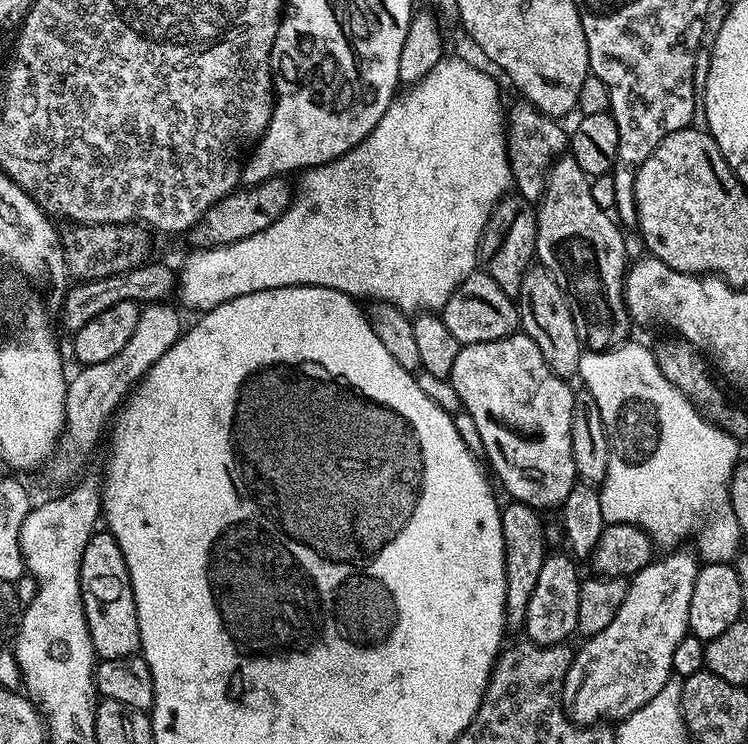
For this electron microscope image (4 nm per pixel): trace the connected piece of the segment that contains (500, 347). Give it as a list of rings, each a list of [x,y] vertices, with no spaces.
[[[517,330],[511,336],[490,342],[463,345],[454,359],[450,379],[463,411],[468,412],[478,425],[478,434],[482,434],[483,455],[488,456],[497,478],[512,495],[509,497],[537,510],[559,509],[566,494],[570,494],[578,482],[570,446],[570,422],[574,414],[576,392],[565,377],[554,374],[554,370],[546,366],[546,358],[542,358],[542,350],[534,346],[534,338]]]

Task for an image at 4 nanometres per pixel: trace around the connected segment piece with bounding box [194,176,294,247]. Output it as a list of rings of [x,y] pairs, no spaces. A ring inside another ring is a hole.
[[[276,176],[261,184],[237,189],[224,196],[216,205],[209,208],[201,217],[195,234],[201,247],[216,247],[220,244],[234,244],[242,238],[248,238],[266,230],[266,226],[274,226],[278,218],[282,218],[285,210],[292,205],[293,185],[283,176]]]

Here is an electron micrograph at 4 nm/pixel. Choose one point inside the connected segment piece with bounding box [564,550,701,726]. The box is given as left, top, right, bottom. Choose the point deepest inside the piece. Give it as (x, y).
(614, 673)

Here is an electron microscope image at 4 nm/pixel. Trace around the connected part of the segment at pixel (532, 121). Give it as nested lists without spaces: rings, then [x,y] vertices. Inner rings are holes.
[[[519,102],[506,112],[508,134],[508,161],[512,170],[515,191],[531,204],[539,205],[548,188],[548,175],[555,160],[559,160],[570,148],[570,136],[559,119],[542,114],[533,104]]]

